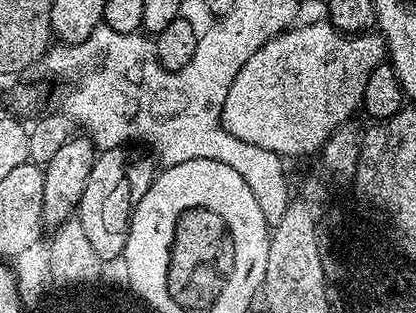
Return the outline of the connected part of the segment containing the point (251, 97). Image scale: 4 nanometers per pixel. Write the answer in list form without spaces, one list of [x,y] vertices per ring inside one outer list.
[[[328,20],[309,22],[306,26],[301,25],[297,24],[288,30],[282,30],[274,34],[273,37],[267,40],[267,44],[263,44],[263,48],[259,48],[255,52],[255,56],[251,56],[251,60],[247,60],[243,64],[243,68],[239,68],[239,72],[227,92],[227,100],[221,109],[221,127],[227,132],[231,132],[231,136],[235,136],[247,144],[255,144],[267,152],[275,152],[282,156],[288,156],[290,154],[293,158],[299,157],[300,154],[316,155],[335,130],[339,129],[341,125],[348,123],[353,118],[352,114],[356,110],[360,111],[362,109],[365,100],[367,79],[371,77],[371,72],[375,72],[375,68],[382,65],[387,58],[387,47],[380,33],[361,32],[356,36],[346,36],[342,31],[336,30],[332,22]]]

